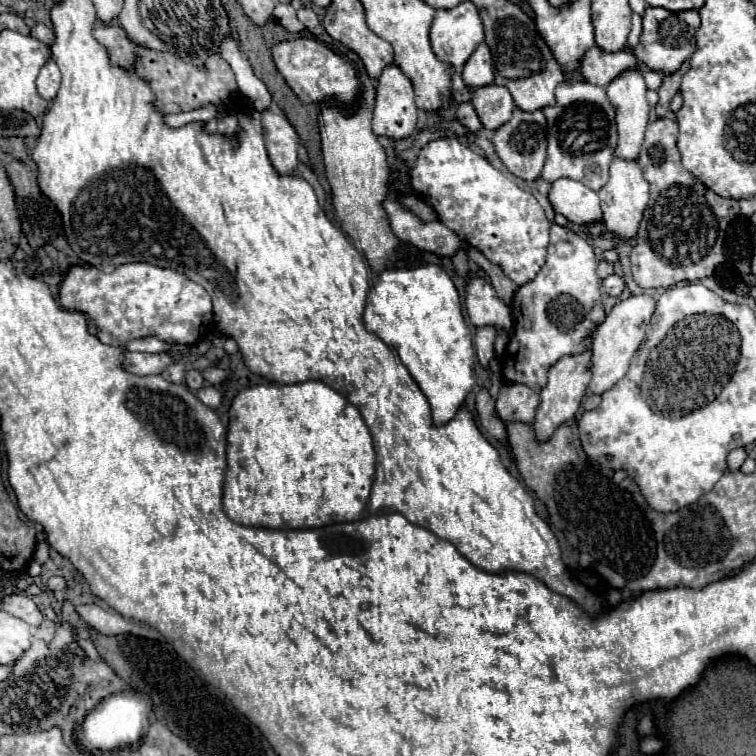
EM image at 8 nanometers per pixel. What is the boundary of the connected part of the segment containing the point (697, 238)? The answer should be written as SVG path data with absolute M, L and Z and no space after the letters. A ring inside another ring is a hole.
M659 118L649 122L645 142L639 154L639 166L643 170L645 180L651 186L651 198L647 210L643 214L643 222L637 232L637 244L631 250L631 272L633 280L641 288L669 288L677 282L695 282L707 278L715 272L719 264L723 264L723 242L725 230L729 222L739 214L739 202L733 198L721 198L713 192L713 202L707 198L707 186L701 184L689 170L683 168L677 150L677 122L673 118Z

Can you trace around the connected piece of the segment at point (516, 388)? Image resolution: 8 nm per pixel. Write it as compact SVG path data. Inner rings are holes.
M505 384L495 404L495 414L505 424L523 422L531 424L539 406L539 394L523 384Z

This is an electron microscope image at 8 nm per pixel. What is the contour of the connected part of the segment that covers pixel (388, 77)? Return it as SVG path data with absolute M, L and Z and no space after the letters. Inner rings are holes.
M397 64L385 66L377 80L373 132L393 140L407 138L417 124L417 106L411 80Z

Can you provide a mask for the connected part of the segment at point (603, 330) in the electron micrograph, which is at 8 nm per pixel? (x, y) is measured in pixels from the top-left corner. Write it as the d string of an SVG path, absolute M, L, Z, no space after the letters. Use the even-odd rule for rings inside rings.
M639 294L639 296L629 296L629 298L621 300L607 314L605 322L593 334L593 344L591 344L591 362L589 362L591 382L587 388L593 394L603 394L605 390L615 386L627 374L629 360L633 358L639 344L643 342L647 322L653 312L655 312L655 298L649 294Z

